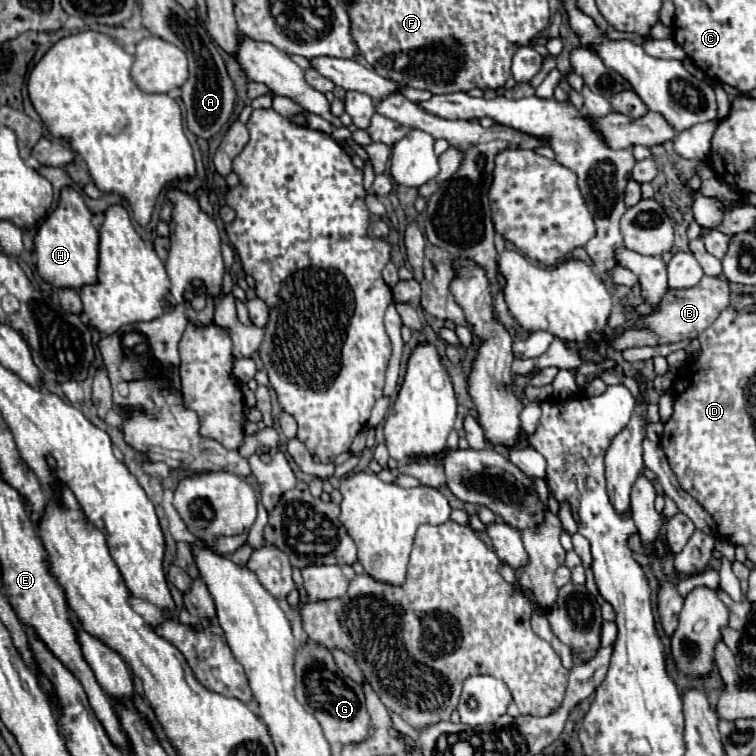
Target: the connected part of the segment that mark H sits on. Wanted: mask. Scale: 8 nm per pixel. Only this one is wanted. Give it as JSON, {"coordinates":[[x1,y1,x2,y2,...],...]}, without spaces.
{"coordinates":[[65,186,57,208,43,220,35,234,35,258,39,276,55,288,81,288,97,280,97,244,99,234,91,224,91,212,79,192]]}

